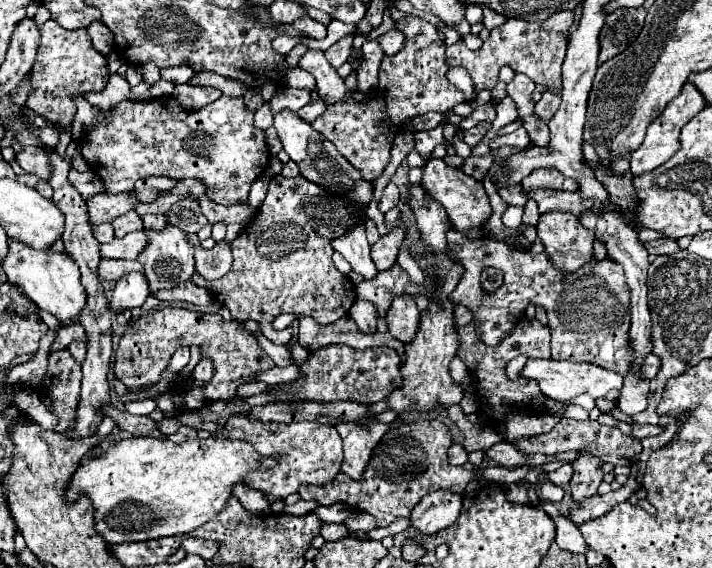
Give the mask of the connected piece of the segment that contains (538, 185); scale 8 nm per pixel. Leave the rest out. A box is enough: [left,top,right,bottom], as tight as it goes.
[521,169,577,193]

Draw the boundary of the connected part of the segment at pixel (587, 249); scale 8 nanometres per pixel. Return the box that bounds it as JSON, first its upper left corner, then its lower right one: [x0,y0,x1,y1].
[537,211,593,273]

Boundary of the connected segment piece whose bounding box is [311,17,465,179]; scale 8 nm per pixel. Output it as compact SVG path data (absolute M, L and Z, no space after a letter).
M419 17L397 21L397 29L405 35L405 45L397 55L383 57L379 69L379 85L367 97L367 101L357 101L347 97L347 101L337 101L329 105L323 115L319 115L311 125L325 139L329 139L337 151L361 173L363 179L377 179L381 171L391 161L393 143L387 139L385 131L397 133L415 115L425 115L429 111L445 113L457 103L463 103L463 93L447 81L447 45L439 39L437 27Z

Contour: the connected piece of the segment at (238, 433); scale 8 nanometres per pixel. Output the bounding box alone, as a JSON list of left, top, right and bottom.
[225,415,343,501]

